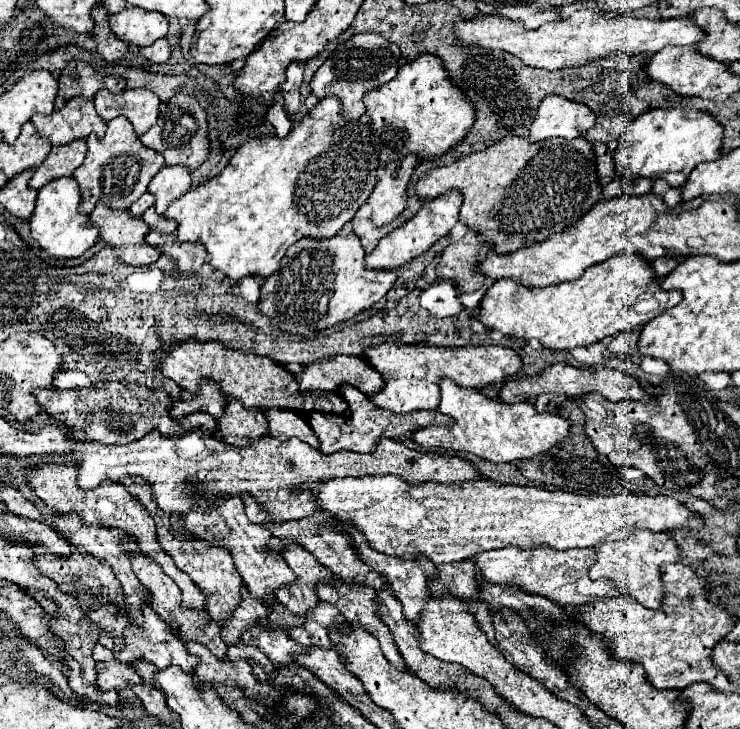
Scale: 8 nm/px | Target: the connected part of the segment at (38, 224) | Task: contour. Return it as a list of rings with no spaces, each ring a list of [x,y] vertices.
[[[60,177],[56,181],[50,181],[38,191],[38,201],[30,217],[30,227],[32,227],[32,237],[40,243],[44,251],[48,251],[54,257],[58,255],[68,259],[68,257],[80,257],[96,243],[96,239],[100,237],[98,229],[96,225],[90,223],[90,217],[78,211],[78,207],[80,207],[80,191],[78,183],[72,177]]]

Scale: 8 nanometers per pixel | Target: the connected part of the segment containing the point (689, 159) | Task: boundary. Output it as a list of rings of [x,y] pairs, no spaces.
[[[690,107],[650,109],[632,121],[614,151],[618,173],[632,173],[648,179],[666,179],[670,187],[682,187],[692,169],[702,161],[716,161],[722,151],[724,127],[704,111]]]

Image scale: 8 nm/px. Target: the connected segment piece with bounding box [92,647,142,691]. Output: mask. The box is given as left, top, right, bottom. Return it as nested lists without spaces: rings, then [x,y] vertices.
[[[94,647],[92,649],[92,657],[96,663],[102,663],[102,671],[98,671],[96,677],[96,685],[104,691],[108,689],[122,689],[126,687],[130,681],[132,683],[140,683],[142,679],[136,675],[136,671],[130,665],[120,663],[112,651],[108,651],[106,647]]]

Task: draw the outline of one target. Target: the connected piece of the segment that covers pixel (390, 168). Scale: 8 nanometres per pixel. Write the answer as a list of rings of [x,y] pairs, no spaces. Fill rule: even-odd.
[[[406,155],[400,161],[392,161],[384,165],[384,173],[378,179],[368,203],[372,205],[372,221],[374,225],[392,223],[406,207],[406,187],[412,177],[414,167],[418,165],[416,155]]]

